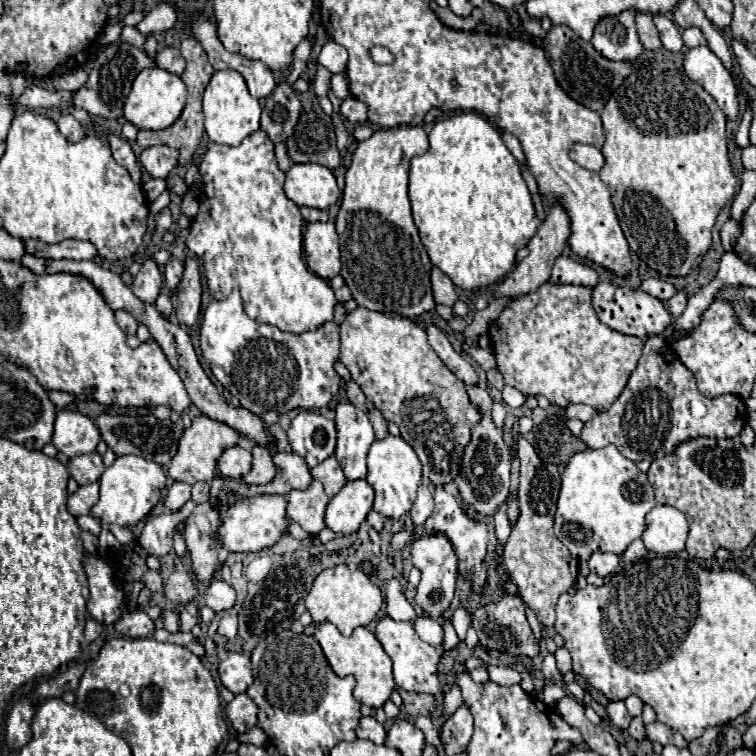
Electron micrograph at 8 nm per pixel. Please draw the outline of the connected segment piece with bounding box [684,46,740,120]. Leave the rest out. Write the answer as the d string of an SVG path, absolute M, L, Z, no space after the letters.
M690 48L684 58L686 76L704 86L704 90L716 100L728 120L736 120L740 114L738 94L730 72L722 66L722 62L706 48Z

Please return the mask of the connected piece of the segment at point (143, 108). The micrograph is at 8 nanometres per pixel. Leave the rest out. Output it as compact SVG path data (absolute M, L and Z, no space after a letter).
M146 68L142 70L128 94L128 100L124 104L124 118L132 122L140 130L164 130L176 122L180 116L180 110L184 110L186 102L186 86L180 80L180 76L170 74L162 68Z

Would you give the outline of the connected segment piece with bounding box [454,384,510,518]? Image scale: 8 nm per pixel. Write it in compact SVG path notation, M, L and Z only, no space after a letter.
M464 384L466 394L470 396L470 402L478 408L478 412L482 414L480 422L472 426L472 438L468 442L468 446L464 448L464 456L462 456L462 464L460 464L460 474L454 478L460 498L470 504L476 514L480 514L482 518L486 516L494 516L496 508L500 504L506 502L508 498L508 488L510 488L510 450L502 440L502 432L496 428L496 424L492 422L492 398L488 394L486 388L474 386L474 384Z

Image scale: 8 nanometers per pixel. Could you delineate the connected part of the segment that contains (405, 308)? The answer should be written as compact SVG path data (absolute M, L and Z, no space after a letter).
M420 126L380 128L368 140L358 144L352 156L352 164L346 172L346 188L336 216L336 230L340 234L340 250L342 250L340 274L350 286L352 298L358 302L358 306L366 306L368 310L414 318L436 308L430 288L432 264L420 242L408 200L410 160L414 156L424 154L426 150L428 150L428 134Z

